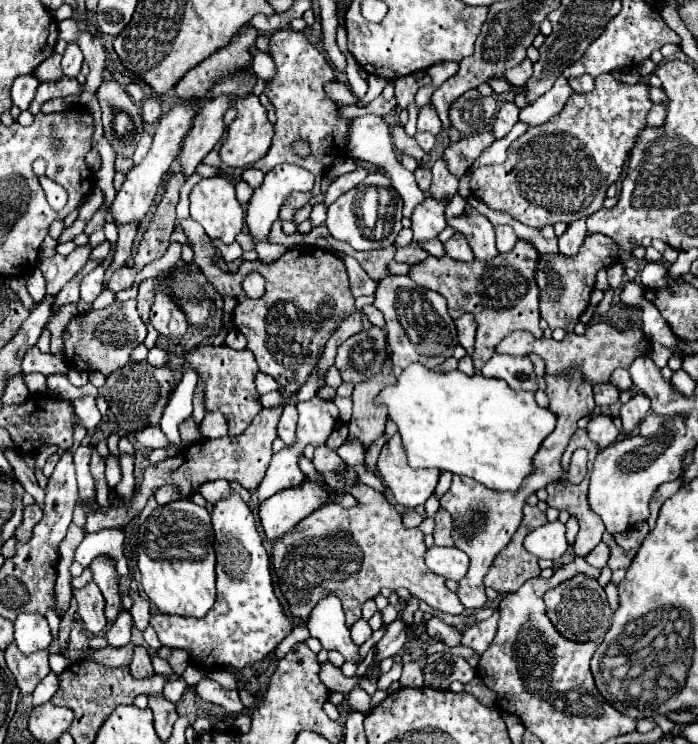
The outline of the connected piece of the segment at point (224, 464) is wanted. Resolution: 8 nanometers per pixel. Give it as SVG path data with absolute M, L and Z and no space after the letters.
M280 403L278 407L272 409L262 409L256 419L250 423L250 427L240 435L240 437L220 437L220 439L204 439L198 441L190 447L186 447L184 451L180 451L176 457L160 461L156 465L150 465L144 473L144 479L140 485L136 485L134 493L132 493L132 501L130 505L124 503L124 499L120 499L118 507L110 507L106 513L98 511L98 513L90 513L86 507L86 531L88 533L96 533L102 529L122 529L126 527L134 517L140 515L140 511L144 509L148 497L160 487L160 485L176 485L182 489L182 497L190 497L192 493L196 493L204 483L214 481L214 479L236 479L242 487L246 487L248 491L254 491L260 483L260 479L264 477L264 471L270 463L272 457L272 441L278 437L276 435L276 423L280 419L280 411L284 409L284 403Z

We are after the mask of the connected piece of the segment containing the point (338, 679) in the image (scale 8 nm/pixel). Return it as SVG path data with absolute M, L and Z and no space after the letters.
M322 663L322 669L320 669L320 679L322 683L330 689L330 691L340 691L340 693L350 693L352 687L358 685L358 677L344 677L342 671L338 667L334 667L332 663Z

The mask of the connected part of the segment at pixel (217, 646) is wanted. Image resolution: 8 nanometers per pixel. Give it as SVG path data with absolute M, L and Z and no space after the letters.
M230 491L228 497L218 499L212 509L214 527L214 551L216 551L216 603L202 619L184 619L158 613L152 617L150 627L158 633L162 645L174 649L186 649L190 661L200 669L222 669L232 667L240 671L244 665L262 661L268 653L276 649L290 631L292 621L284 615L278 603L272 577L270 577L270 557L262 547L254 515L244 503L244 499Z

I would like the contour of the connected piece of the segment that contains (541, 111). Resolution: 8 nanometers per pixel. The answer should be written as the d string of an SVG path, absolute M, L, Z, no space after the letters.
M560 75L560 79L556 79L556 83L550 91L546 91L532 105L528 105L526 109L520 111L520 121L526 121L528 125L542 125L544 121L552 119L554 115L558 115L562 111L564 103L572 97L572 93L574 91L572 91L568 79Z

